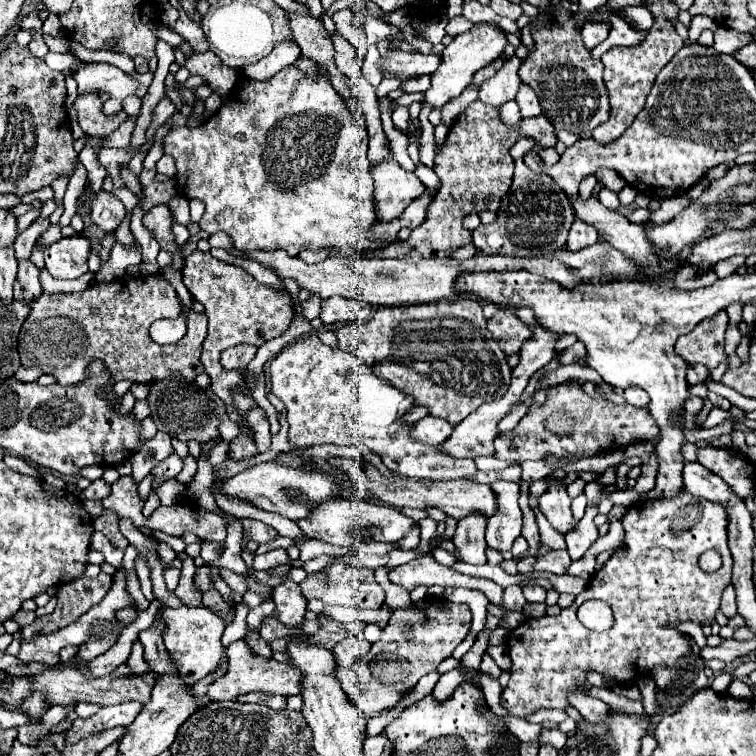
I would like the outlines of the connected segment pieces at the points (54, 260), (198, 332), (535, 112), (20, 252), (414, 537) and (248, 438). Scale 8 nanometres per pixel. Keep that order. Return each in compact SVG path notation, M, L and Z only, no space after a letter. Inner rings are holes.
M83 236L61 238L59 242L45 248L45 266L55 278L79 278L85 274L91 242Z
M163 274L123 276L113 284L93 284L83 292L43 294L39 300L33 302L31 314L21 326L19 354L21 354L21 366L25 368L37 366L45 374L53 374L57 382L63 386L81 384L83 380L87 380L87 364L91 364L91 360L103 360L107 372L111 372L113 384L119 380L149 384L153 380L161 380L169 376L171 372L181 372L189 382L193 382L195 376L203 372L203 364L199 356L201 356L201 342L205 340L205 336L207 336L207 316L195 314L193 310L185 310L175 288ZM179 316L185 316L187 320L187 334L171 346L155 344L149 336L149 326L155 320L179 318Z
M521 84L517 96L515 96L515 102L519 106L519 112L523 118L533 118L533 116L539 116L541 114L541 106L539 106L539 100L535 96L535 92L527 86L527 84Z
M37 218L23 234L19 234L15 240L15 258L17 260L29 260L33 246L35 246L35 240L47 228L49 228L49 218Z
M417 524L417 528L413 528L403 540L399 540L401 550L411 550L411 548L415 548L415 546L419 544L419 532L421 532L421 528L419 528L419 524Z
M243 432L243 434L239 434L237 438L233 438L231 444L229 444L229 452L227 452L227 454L229 454L231 460L235 460L235 462L241 462L241 460L247 460L247 458L251 458L251 456L257 456L259 452L257 452L257 448L255 448L253 432Z

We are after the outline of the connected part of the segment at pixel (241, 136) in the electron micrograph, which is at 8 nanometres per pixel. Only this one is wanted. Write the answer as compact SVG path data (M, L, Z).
M295 64L283 68L281 72L277 72L271 80L247 80L243 76L243 86L235 86L232 96L226 100L221 106L219 112L215 112L213 116L207 118L207 122L195 130L189 130L187 126L181 128L173 128L167 136L165 136L165 154L171 154L175 158L177 164L177 188L185 190L187 184L187 198L197 198L201 202L205 202L205 216L201 218L199 226L201 230L205 230L207 234L215 234L219 230L227 232L229 236L233 236L235 248L237 250L257 250L257 248L265 248L265 250L285 250L289 256L297 256L301 250L329 250L335 252L339 258L349 260L349 262L359 262L361 258L375 254L379 250L385 250L391 242L383 240L383 238L375 238L371 228L377 224L377 216L375 216L375 198L373 198L373 180L371 180L371 162L367 160L367 120L361 116L355 116L353 110L347 106L347 102L341 98L341 94L331 86L329 76L325 66L317 64L317 74L307 74L303 70L299 70Z

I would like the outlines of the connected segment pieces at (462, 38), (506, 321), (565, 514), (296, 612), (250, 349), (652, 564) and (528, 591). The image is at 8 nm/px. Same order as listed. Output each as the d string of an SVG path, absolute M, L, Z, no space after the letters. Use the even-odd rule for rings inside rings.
M489 24L477 26L467 34L459 34L449 46L445 46L445 50L441 54L439 68L431 74L431 88L425 92L423 104L429 104L433 108L441 108L445 102L459 96L471 84L473 74L479 72L489 62L493 62L495 58L499 58L503 54L505 46L507 46L505 34L501 30L489 26Z
M497 310L495 316L487 324L491 328L491 334L495 336L495 342L499 344L499 348L503 348L505 356L519 354L525 340L533 336L533 328L525 326L509 310Z
M547 480L547 482L549 482L549 490L539 498L539 508L547 516L549 524L561 536L565 536L577 526L577 520L573 520L569 506L571 498L567 496L567 490L559 486L559 480Z
M285 580L283 584L279 584L273 590L273 602L277 606L279 612L279 620L283 624L289 626L299 626L303 622L303 614L305 614L305 596L301 594L299 584Z
M239 344L233 348L227 348L221 354L221 364L227 370L245 370L247 364L255 358L257 354L257 346L249 346L249 344Z
M675 496L671 500L639 500L635 502L625 518L625 544L613 552L609 562L591 578L589 586L575 598L575 602L561 610L559 616L543 616L543 618L529 618L521 626L509 631L506 646L512 661L511 682L503 690L501 706L517 718L525 718L535 710L541 708L559 708L565 710L569 706L567 694L569 690L585 694L575 682L585 680L587 670L595 670L601 676L609 676L617 682L631 682L635 674L651 674L651 670L659 664L675 664L677 658L691 652L689 640L677 632L663 628L665 622L713 622L715 612L719 610L719 600L723 588L731 582L731 566L733 558L727 548L727 512L723 504L711 504L701 496ZM705 550L717 550L723 556L723 566L707 574L699 568L699 556ZM599 598L607 602L615 616L615 626L607 632L593 632L577 620L577 608L589 600Z
M529 584L527 588L523 588L523 594L525 594L525 600L527 602L545 602L545 590L541 586L535 586L535 584Z

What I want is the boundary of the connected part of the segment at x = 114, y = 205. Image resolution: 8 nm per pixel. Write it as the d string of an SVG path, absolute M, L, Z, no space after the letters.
M105 190L95 194L95 198L89 200L89 206L91 206L91 220L105 232L115 232L127 214L125 206Z

